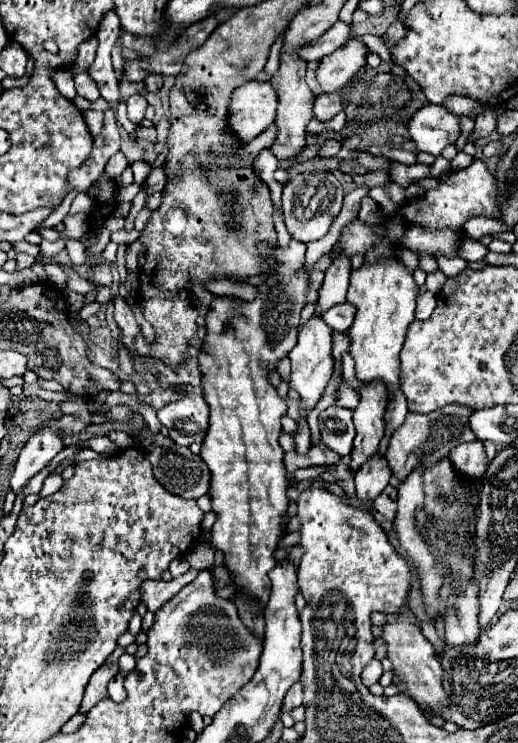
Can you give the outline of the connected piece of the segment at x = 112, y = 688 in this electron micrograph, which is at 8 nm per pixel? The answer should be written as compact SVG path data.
M117 674L111 682L109 682L109 698L113 702L121 702L127 698L127 692L125 692L125 686L123 686L123 676Z

